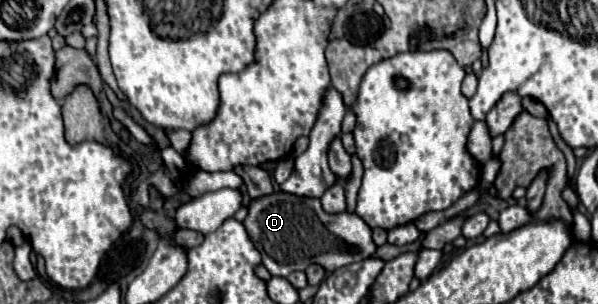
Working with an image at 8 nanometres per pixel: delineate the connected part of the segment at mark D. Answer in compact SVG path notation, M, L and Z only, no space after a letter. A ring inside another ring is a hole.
M275 190L271 196L253 200L249 204L249 216L243 220L243 224L249 230L255 248L263 256L263 266L271 272L271 276L281 276L281 278L287 278L295 270L305 270L309 264L319 264L327 272L335 272L337 268L371 258L377 250L377 244L373 242L371 226L355 212L345 210L341 214L327 214L321 208L321 202L317 198L301 198L301 196L285 194L281 190Z

